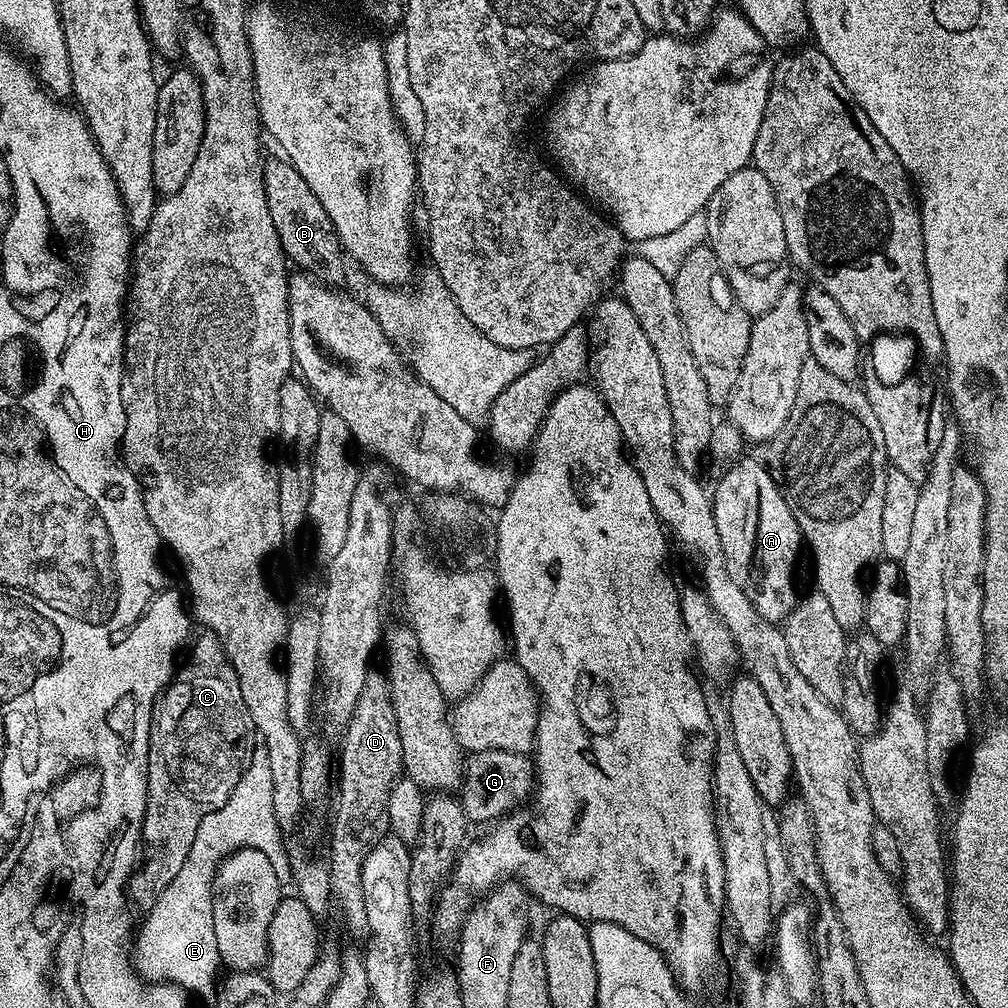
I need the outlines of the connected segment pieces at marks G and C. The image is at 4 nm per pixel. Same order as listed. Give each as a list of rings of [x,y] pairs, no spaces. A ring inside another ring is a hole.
[[[482,750],[471,753],[464,761],[464,779],[460,782],[458,799],[473,825],[487,825],[507,816],[512,809],[521,807],[533,792],[534,764],[525,753]]]
[[[203,634],[193,639],[192,653],[188,661],[179,665],[169,685],[160,693],[152,708],[150,738],[148,739],[148,789],[146,790],[146,814],[140,831],[138,867],[128,879],[126,889],[131,903],[141,910],[153,908],[166,886],[174,882],[178,870],[182,870],[190,855],[190,845],[198,835],[198,825],[206,814],[214,814],[230,798],[238,778],[242,778],[245,766],[252,759],[252,751],[258,746],[258,733],[250,718],[250,710],[242,698],[242,686],[234,666],[228,661],[226,650],[218,637]]]

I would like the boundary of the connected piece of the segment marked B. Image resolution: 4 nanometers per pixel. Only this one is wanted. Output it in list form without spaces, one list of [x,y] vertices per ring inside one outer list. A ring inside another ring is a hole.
[[[268,156],[263,166],[263,190],[266,192],[266,206],[270,206],[270,218],[274,221],[274,230],[278,230],[280,245],[285,257],[293,265],[297,264],[301,273],[310,275],[321,284],[340,286],[344,280],[344,260],[346,253],[340,247],[340,239],[330,222],[330,214],[326,214],[322,202],[314,198],[314,190],[310,189],[309,183],[300,175],[297,168],[282,156]]]

